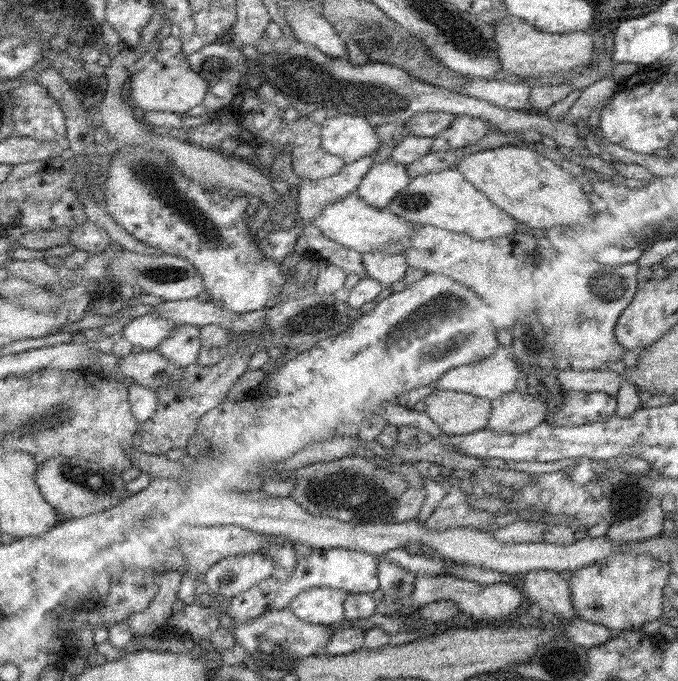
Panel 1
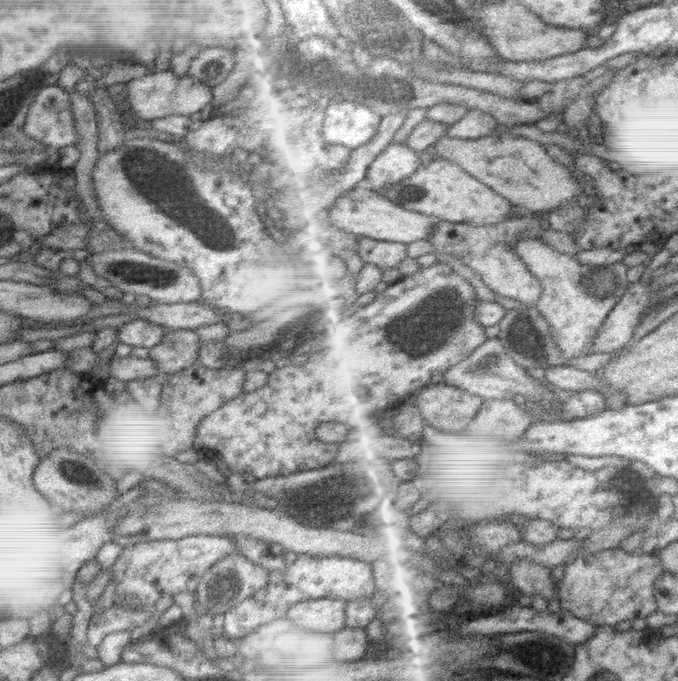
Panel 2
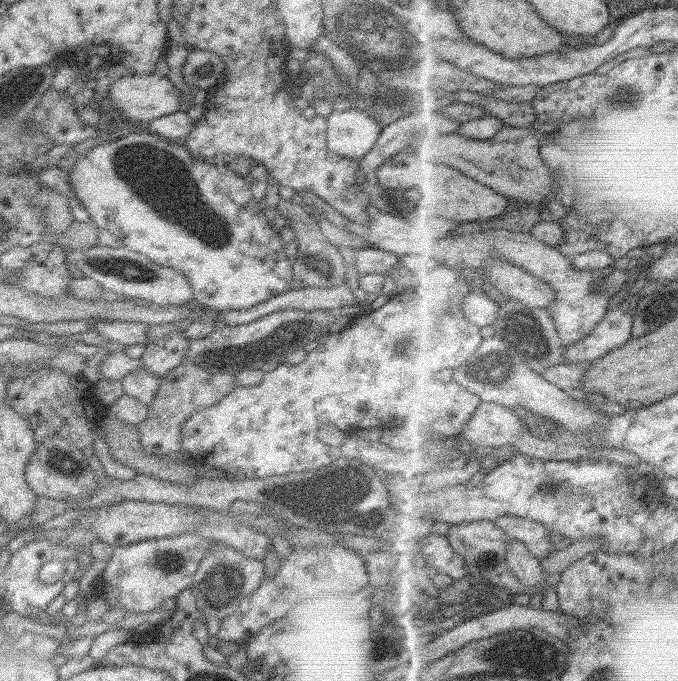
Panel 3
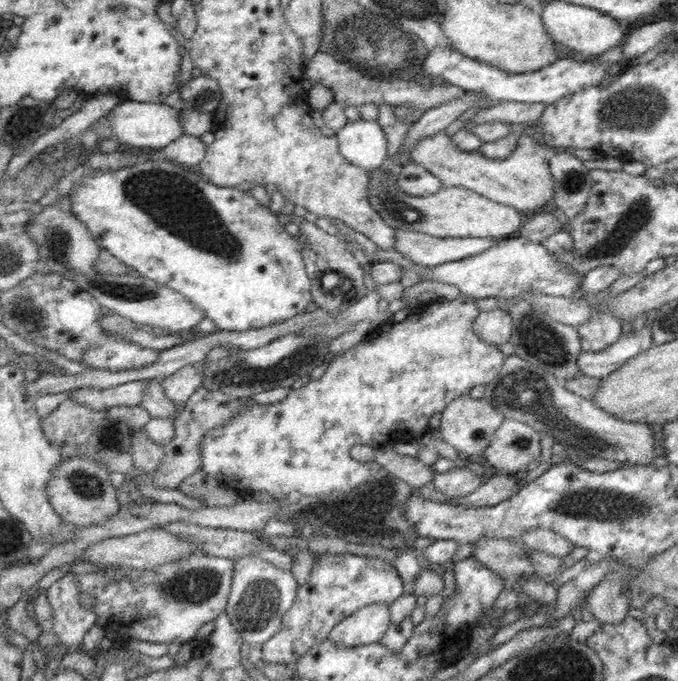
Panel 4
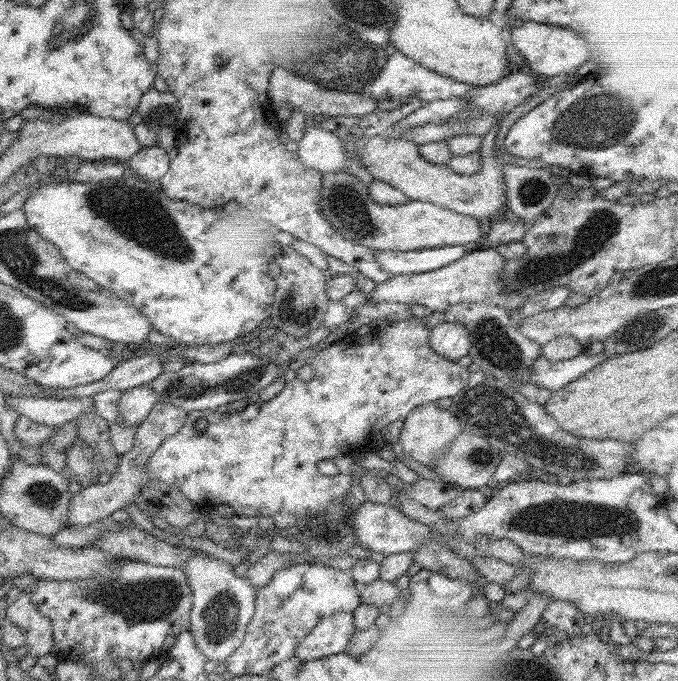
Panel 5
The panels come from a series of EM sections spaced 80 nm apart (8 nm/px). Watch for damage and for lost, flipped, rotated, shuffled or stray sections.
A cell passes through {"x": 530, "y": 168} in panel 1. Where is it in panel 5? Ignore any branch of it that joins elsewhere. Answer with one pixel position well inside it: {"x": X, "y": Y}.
{"x": 399, "y": 162}

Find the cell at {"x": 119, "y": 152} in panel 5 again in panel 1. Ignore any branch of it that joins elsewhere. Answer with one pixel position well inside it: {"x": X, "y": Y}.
{"x": 166, "y": 84}

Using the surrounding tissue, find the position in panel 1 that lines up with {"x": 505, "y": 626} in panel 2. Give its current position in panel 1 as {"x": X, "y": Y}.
{"x": 512, "y": 629}

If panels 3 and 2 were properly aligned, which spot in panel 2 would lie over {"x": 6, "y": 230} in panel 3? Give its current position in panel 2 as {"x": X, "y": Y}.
{"x": 8, "y": 230}

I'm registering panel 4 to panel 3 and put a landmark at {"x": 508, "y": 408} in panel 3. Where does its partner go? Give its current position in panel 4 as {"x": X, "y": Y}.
{"x": 536, "y": 425}

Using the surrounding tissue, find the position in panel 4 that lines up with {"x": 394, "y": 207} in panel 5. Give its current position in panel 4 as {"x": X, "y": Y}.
{"x": 431, "y": 193}

